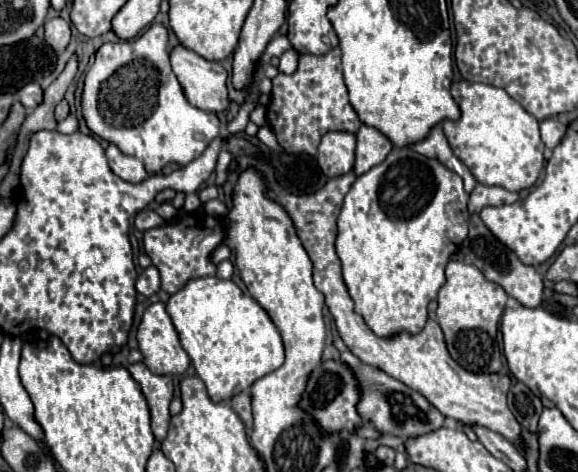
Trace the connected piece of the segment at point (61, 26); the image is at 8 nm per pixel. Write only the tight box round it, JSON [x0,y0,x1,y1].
[44,17,70,55]

